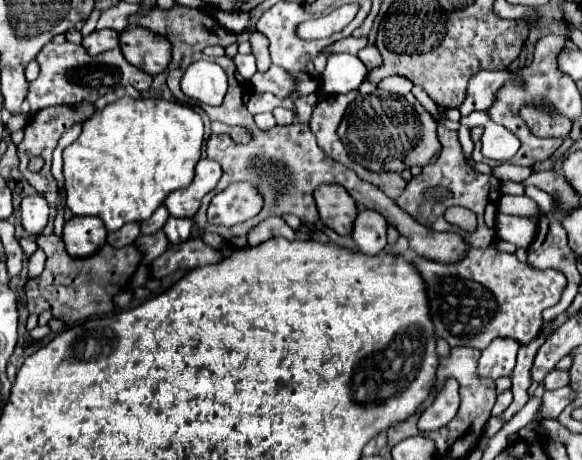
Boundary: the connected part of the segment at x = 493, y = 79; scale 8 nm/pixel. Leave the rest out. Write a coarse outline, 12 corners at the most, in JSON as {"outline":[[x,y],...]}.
{"outline":[[481,70],[470,78],[462,116],[488,110],[494,92],[516,75],[511,70]]}

